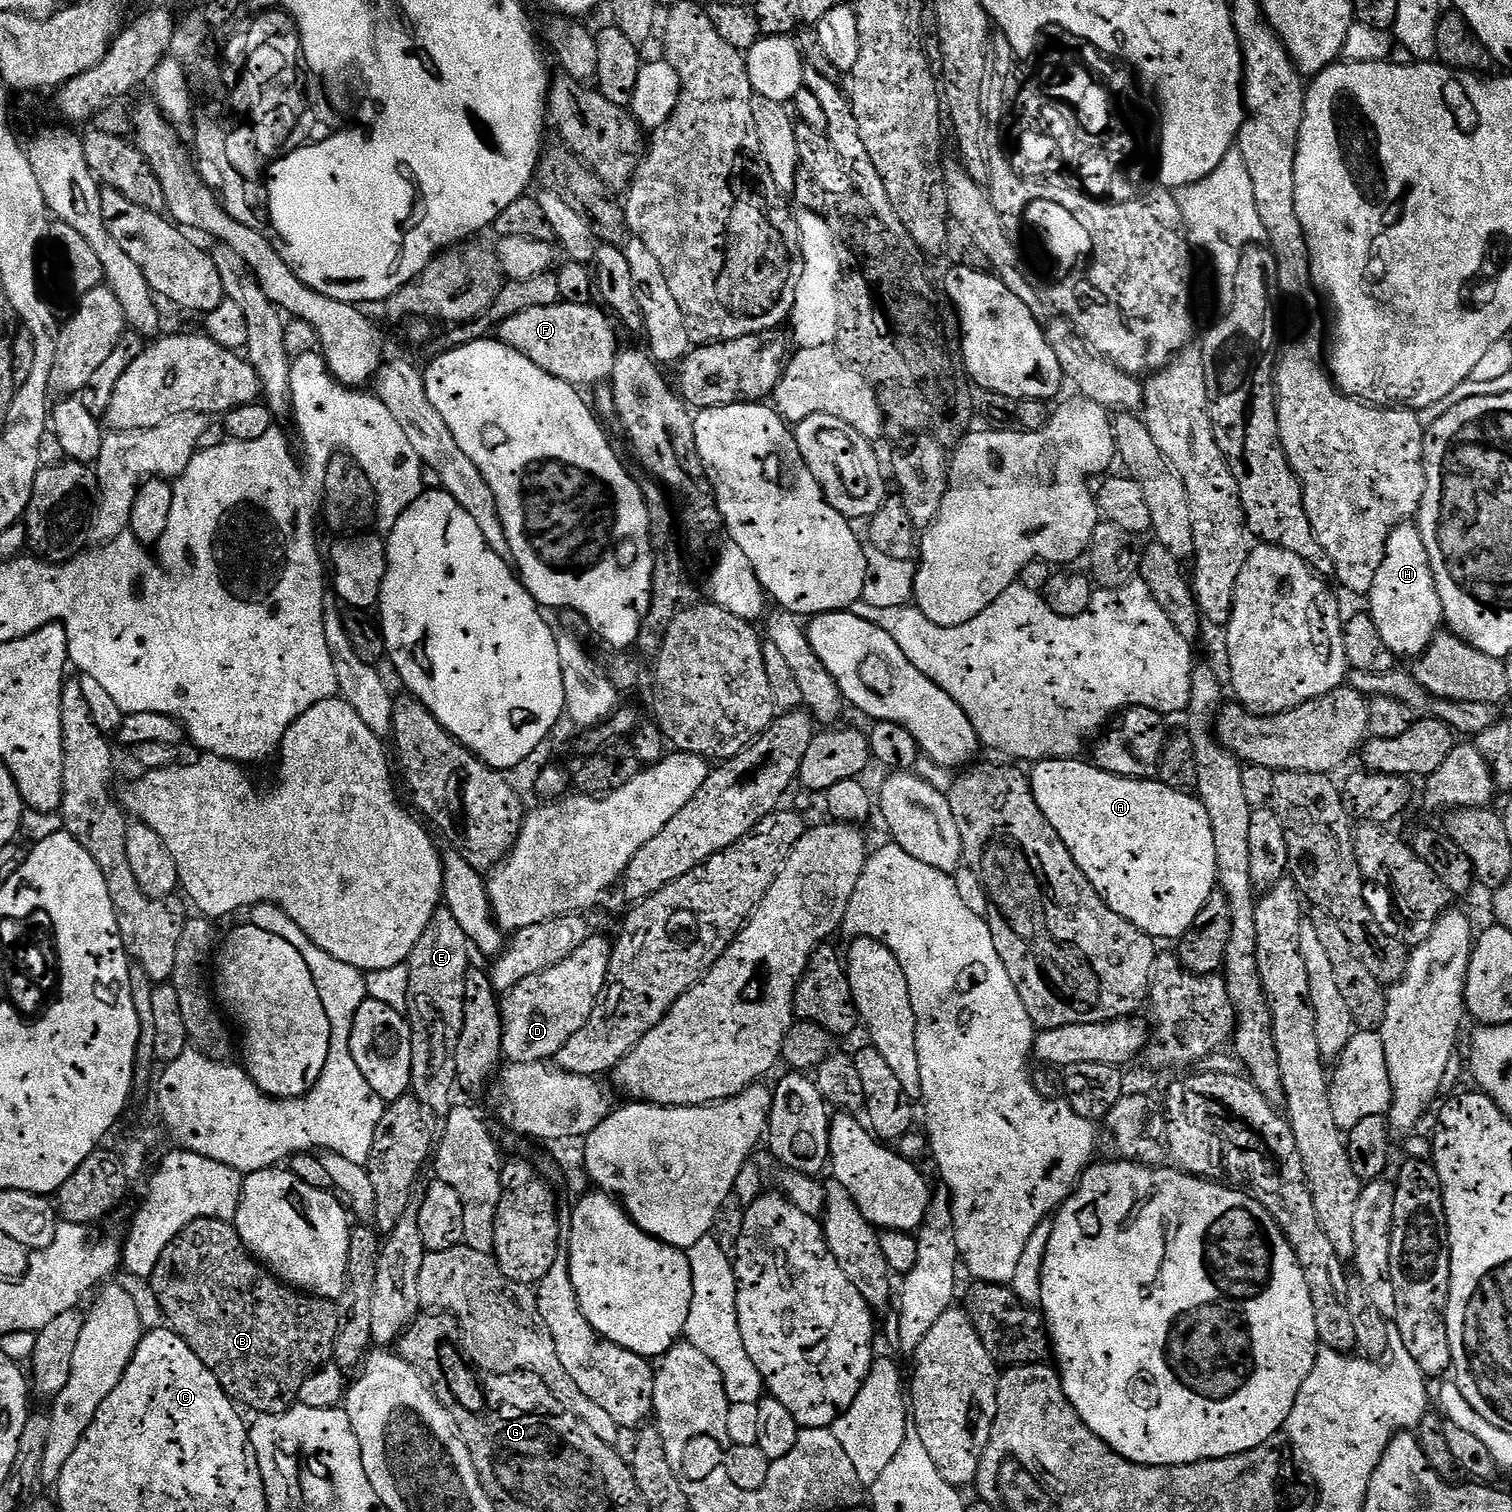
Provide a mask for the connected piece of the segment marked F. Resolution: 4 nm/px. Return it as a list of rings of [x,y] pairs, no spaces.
[[[561,302],[550,307],[522,310],[501,321],[497,325],[496,336],[552,377],[562,378],[568,384],[583,388],[588,384],[595,386],[605,383],[613,372],[620,345],[616,342],[609,315],[595,306],[591,303],[574,305]]]

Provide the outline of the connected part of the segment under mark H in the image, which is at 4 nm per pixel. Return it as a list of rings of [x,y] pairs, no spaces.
[[[1415,522],[1400,524],[1386,538],[1382,566],[1378,566],[1378,574],[1374,574],[1374,586],[1367,592],[1366,600],[1378,634],[1382,634],[1386,646],[1390,646],[1396,657],[1420,658],[1432,647],[1432,640],[1441,631],[1444,611],[1420,527]]]

